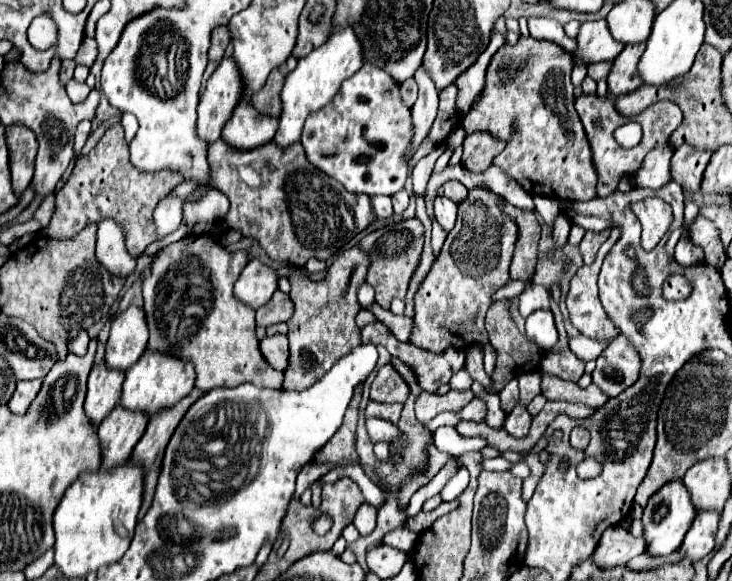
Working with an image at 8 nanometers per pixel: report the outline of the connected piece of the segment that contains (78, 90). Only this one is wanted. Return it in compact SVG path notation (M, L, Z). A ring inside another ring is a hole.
M69 80L67 82L67 94L69 94L69 98L77 104L77 102L83 102L87 96L89 96L89 92L91 92L91 88L87 86L87 84L79 84L79 82L75 82L75 80Z

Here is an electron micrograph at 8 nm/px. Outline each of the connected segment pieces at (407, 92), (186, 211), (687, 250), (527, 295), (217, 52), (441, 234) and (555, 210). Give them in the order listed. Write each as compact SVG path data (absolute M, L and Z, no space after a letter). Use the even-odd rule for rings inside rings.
M413 78L405 80L401 84L401 98L403 98L403 104L407 104L407 108L411 108L415 104L415 100L417 100L417 84L415 84Z
M209 188L201 200L185 202L183 206L183 222L193 226L197 222L219 222L225 218L229 210L229 200L219 190Z
M685 234L679 238L677 246L675 246L675 260L683 266L691 266L691 264L701 264L703 262L703 250L699 246L695 246L689 238L685 238Z
M531 284L519 296L519 312L523 318L527 318L531 312L535 312L539 308L543 308L543 310L549 308L549 290L543 286Z
M215 28L213 30L213 36L211 36L211 48L209 48L209 60L215 60L215 62L221 62L223 54L225 54L225 48L229 44L231 36L229 36L229 30L227 28Z
M436 219L432 221L432 234L431 234L431 244L434 254L437 256L445 242L447 233Z
M534 196L535 211L542 217L545 224L552 231L553 222L560 213L559 202L557 198L549 198L549 196Z

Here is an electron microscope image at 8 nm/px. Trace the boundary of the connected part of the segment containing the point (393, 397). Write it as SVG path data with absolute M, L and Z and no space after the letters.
M391 364L381 366L373 384L371 384L371 400L373 402L399 402L403 404L409 396L409 388L403 382L403 378L395 372L395 368Z

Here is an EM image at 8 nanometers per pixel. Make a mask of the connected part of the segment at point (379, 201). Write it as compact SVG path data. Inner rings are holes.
M373 196L371 204L373 204L373 210L375 210L375 214L377 214L379 220L385 220L385 218L389 218L393 214L391 198L389 196Z

